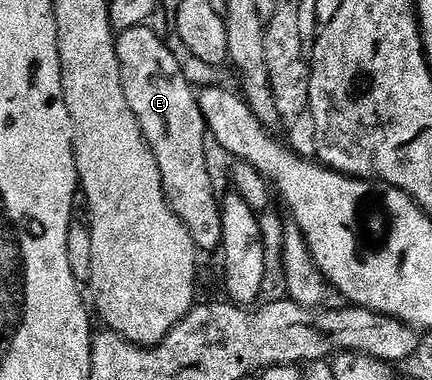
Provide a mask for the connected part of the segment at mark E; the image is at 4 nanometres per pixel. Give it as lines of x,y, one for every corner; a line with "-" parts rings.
145,25
119,32
116,56
122,73
122,89
158,161
164,193
173,213
186,225
196,248
201,252
219,252
224,242
223,217
206,171
208,127
196,100
197,92
186,81
182,69
178,69
178,61
174,61
174,53
170,53
167,42
159,39
150,28

